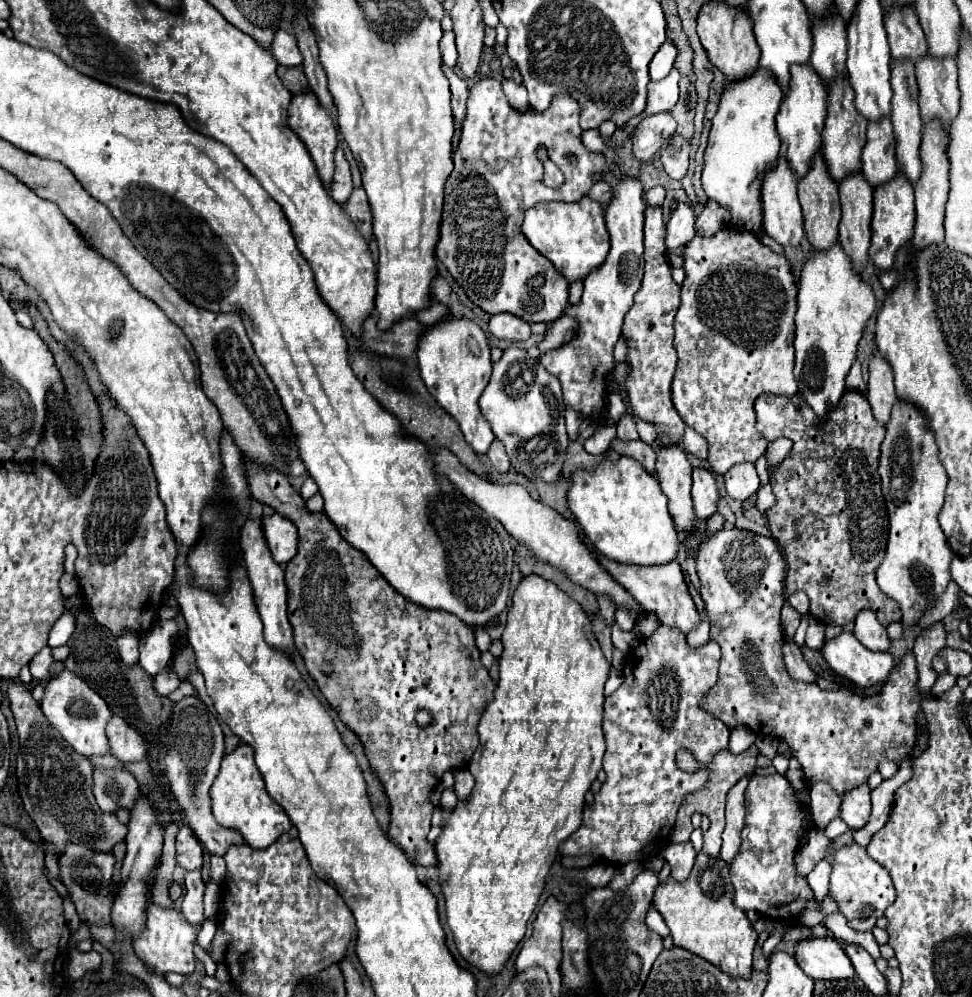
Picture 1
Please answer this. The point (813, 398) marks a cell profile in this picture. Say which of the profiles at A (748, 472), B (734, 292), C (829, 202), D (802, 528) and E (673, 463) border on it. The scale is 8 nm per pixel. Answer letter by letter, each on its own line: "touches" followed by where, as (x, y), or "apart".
A: apart
B: touches (793, 340)
C: touches (825, 251)
D: touches (815, 414)
E: apart

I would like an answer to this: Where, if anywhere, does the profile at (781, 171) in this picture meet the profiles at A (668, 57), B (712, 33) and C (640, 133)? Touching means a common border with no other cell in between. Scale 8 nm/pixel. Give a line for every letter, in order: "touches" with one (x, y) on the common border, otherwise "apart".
A: apart
B: apart
C: apart

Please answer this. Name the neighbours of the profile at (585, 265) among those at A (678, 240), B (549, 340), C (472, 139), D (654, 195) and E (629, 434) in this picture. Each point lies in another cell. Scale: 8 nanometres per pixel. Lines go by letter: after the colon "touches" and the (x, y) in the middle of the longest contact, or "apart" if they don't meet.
A: apart
B: apart
C: touches (542, 255)
D: apart
E: apart

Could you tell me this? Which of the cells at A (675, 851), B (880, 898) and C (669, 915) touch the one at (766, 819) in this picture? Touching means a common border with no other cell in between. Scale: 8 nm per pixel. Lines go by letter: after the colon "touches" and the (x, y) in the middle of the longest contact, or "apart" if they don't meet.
A: apart
B: touches (834, 901)
C: touches (734, 891)

